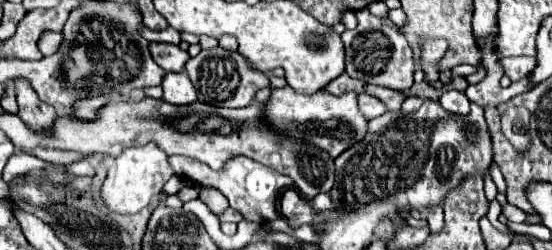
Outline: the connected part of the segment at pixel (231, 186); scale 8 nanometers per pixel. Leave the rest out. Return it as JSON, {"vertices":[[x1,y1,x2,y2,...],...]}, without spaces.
{"vertices":[[170,156,170,166,174,174,180,178,192,180,198,186,210,186,210,188,220,190,228,198,230,208,240,212,248,222,256,222,256,224,280,218,280,196,284,190,294,186,292,178,278,174,274,168,268,168,246,156,234,156,232,160,228,160,228,164,224,164,222,170,212,170,206,164,186,158,186,156]]}

